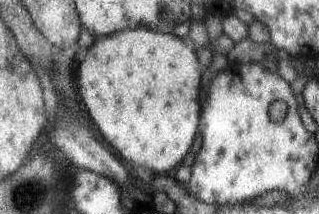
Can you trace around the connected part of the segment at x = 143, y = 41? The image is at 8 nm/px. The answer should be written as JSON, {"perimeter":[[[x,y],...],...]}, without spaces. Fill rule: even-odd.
{"perimeter":[[[128,29],[110,37],[98,37],[80,62],[78,85],[86,107],[104,139],[130,163],[166,175],[175,171],[190,153],[200,123],[200,61],[196,53],[176,35],[152,29]]]}

